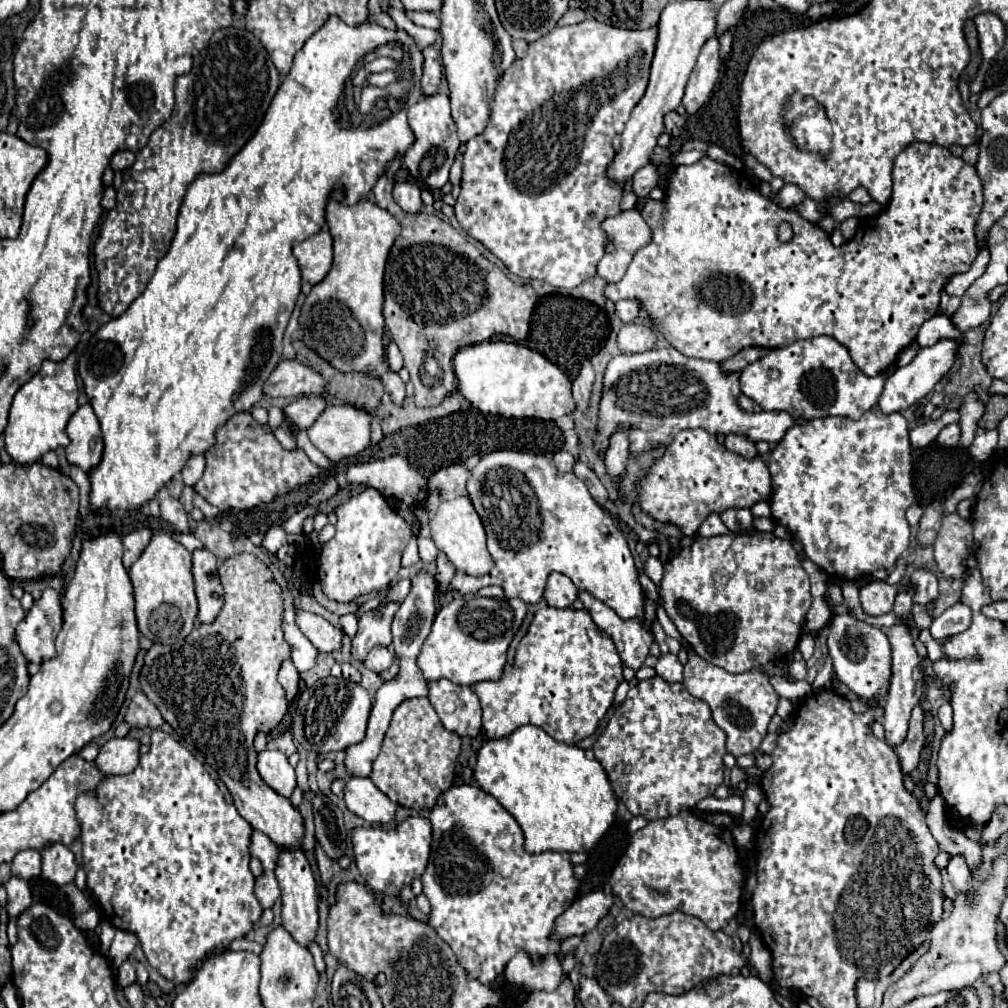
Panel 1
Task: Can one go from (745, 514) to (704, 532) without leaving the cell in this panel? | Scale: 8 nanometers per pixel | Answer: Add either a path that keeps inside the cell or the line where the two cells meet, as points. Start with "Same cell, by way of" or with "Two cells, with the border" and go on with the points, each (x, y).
Two cells, with the border (720, 515), (723, 524), (725, 524), (725, 526), (727, 526), (727, 528), (729, 528), (731, 532), (743, 533)

